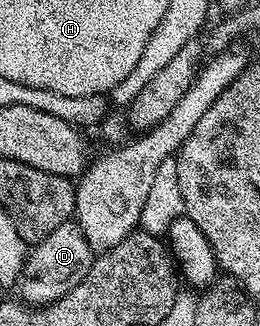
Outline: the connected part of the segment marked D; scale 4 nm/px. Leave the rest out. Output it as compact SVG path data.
M68 222L57 226L49 238L34 245L27 253L23 262L21 285L23 284L22 303L28 306L51 304L57 298L69 294L85 274L89 274L91 264L95 261L96 253L89 246L85 234L79 229L78 223Z

